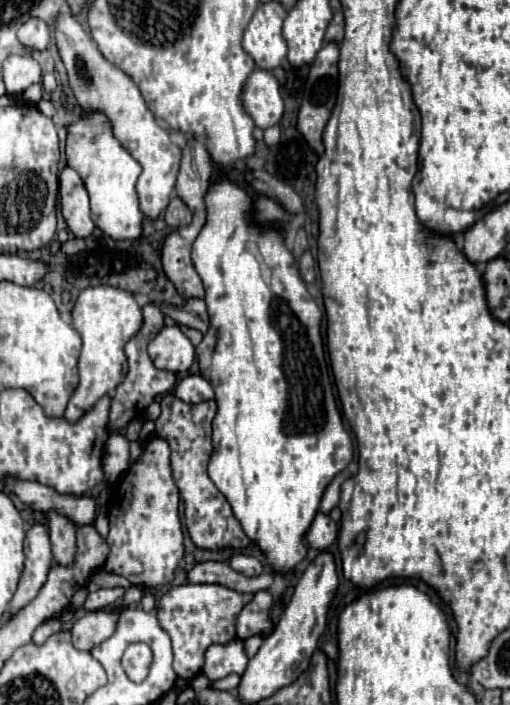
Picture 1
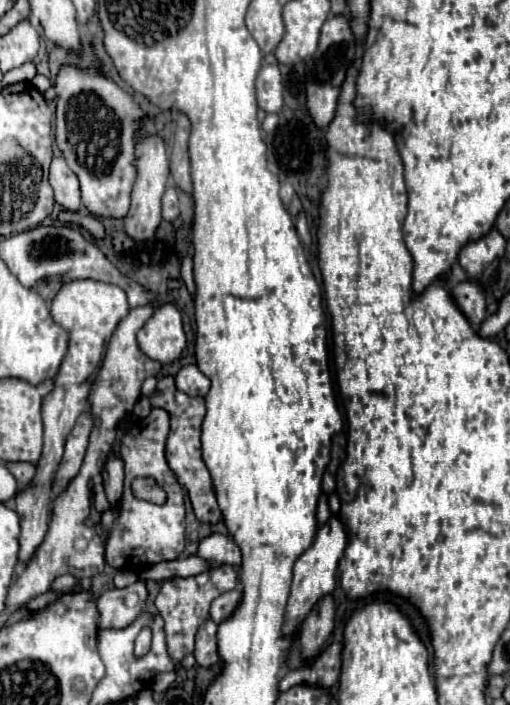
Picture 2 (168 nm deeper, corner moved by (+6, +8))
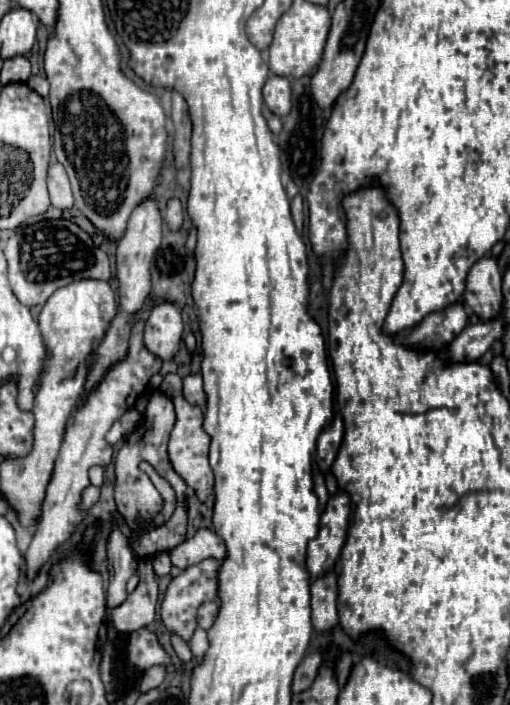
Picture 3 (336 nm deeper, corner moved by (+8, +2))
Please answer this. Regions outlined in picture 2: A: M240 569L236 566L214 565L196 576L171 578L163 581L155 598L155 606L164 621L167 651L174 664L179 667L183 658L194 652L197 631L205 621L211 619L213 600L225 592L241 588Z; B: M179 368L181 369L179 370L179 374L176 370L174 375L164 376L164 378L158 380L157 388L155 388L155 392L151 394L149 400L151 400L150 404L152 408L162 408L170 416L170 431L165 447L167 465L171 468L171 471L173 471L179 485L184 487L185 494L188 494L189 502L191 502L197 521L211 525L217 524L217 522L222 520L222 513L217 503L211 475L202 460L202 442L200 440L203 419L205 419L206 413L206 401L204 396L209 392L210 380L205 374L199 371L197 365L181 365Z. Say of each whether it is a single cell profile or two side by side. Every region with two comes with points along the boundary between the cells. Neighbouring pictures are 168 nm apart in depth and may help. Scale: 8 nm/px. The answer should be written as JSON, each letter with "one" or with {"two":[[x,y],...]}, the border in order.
{"A":"one","B":{"two":[[173,375],[175,386],[179,390],[189,395],[200,395],[203,397]]}}

